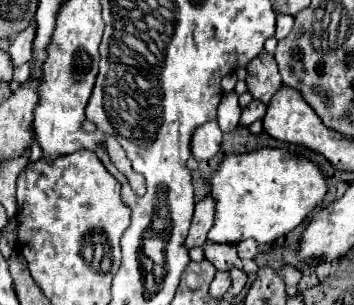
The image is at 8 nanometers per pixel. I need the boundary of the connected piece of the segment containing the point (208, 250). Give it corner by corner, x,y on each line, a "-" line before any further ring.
206,242
202,246
204,258
210,260
218,270
230,270
230,268
242,268
242,260
236,254
236,244
214,244

